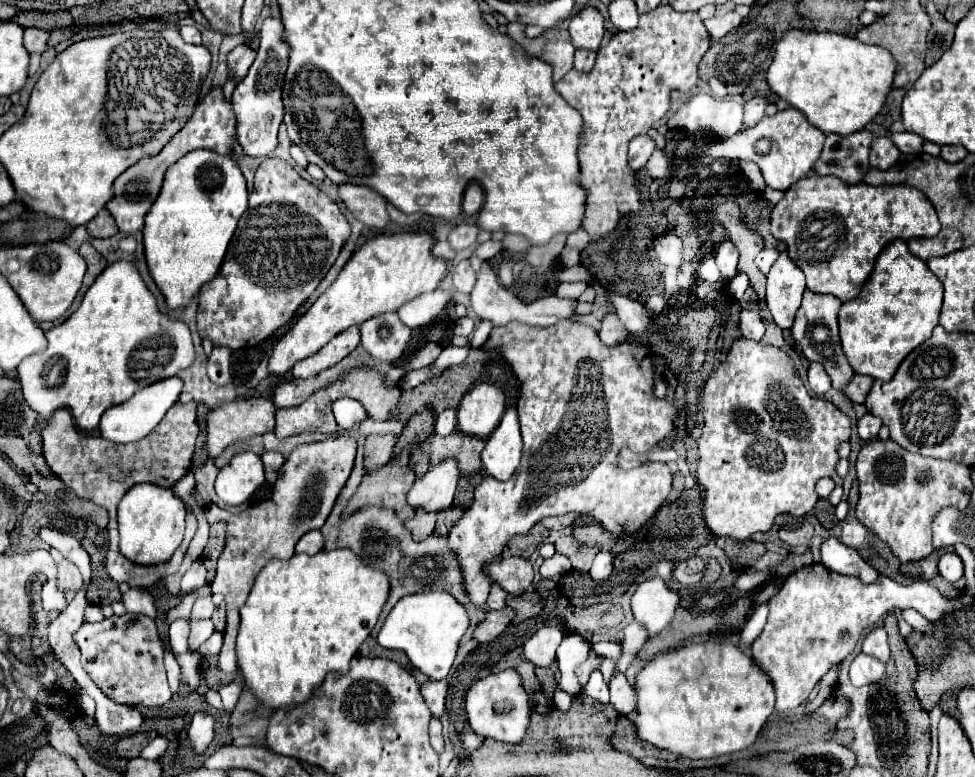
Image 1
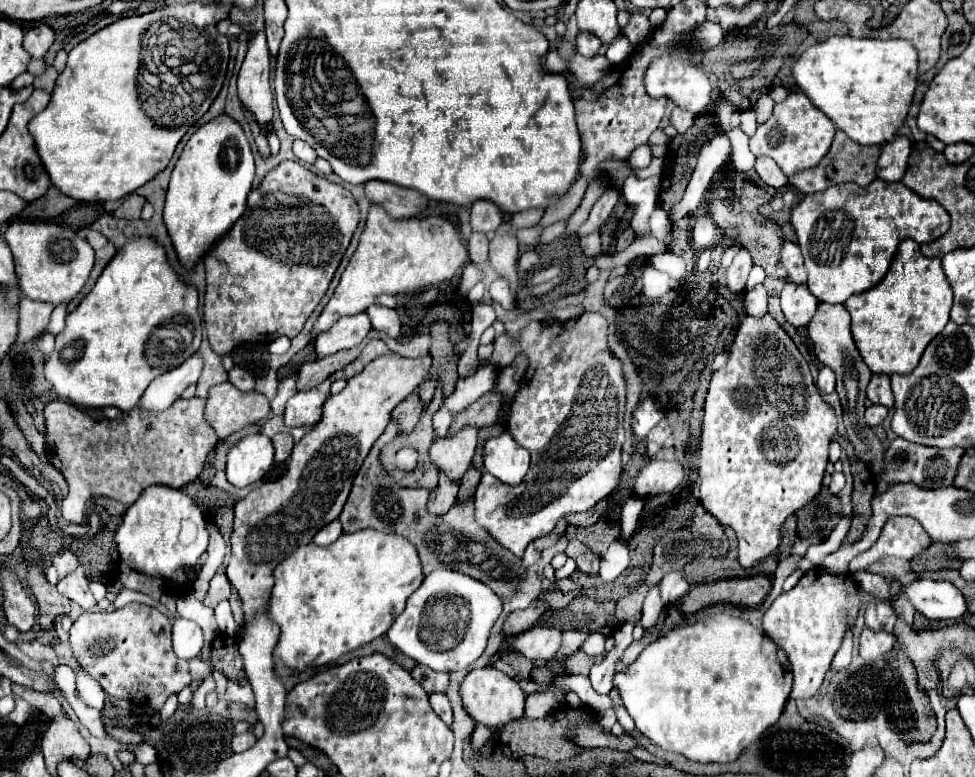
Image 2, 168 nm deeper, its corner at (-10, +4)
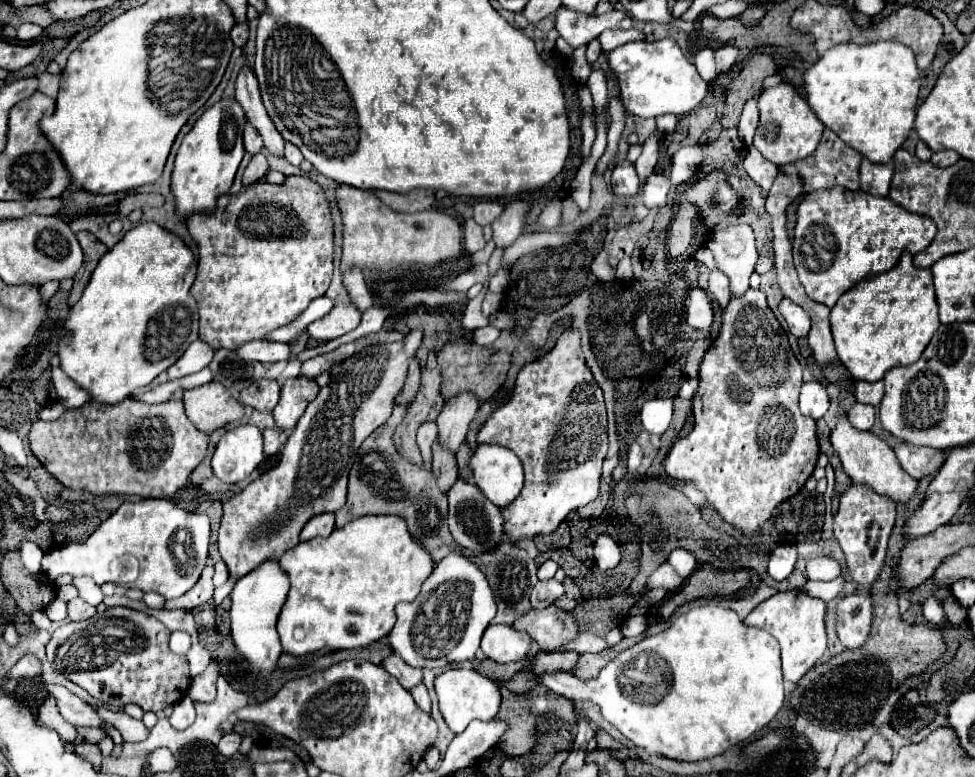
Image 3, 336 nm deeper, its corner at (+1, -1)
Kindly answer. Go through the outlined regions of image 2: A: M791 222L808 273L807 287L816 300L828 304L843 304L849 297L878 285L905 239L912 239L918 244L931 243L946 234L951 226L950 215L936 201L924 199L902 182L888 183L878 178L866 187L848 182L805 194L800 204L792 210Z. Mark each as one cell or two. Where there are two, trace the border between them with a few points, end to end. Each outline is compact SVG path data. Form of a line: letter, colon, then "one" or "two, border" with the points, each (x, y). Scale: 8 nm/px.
A: one

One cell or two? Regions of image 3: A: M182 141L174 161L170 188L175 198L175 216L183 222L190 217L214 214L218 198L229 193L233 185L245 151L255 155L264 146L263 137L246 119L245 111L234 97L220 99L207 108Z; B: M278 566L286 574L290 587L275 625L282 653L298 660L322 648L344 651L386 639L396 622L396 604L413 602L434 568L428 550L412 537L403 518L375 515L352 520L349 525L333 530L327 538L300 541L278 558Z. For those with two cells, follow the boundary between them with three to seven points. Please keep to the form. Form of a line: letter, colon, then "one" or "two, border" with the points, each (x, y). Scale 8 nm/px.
A: two, border (246, 119), (241, 127), (241, 141), (245, 150)
B: one

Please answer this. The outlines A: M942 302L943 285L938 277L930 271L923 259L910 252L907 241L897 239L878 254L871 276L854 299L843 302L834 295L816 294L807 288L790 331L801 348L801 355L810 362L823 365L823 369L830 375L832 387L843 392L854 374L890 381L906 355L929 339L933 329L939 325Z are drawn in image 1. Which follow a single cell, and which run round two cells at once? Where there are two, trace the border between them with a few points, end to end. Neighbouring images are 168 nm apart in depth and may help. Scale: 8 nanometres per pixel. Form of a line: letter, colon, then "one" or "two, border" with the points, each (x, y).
A: two, border (842, 301), (838, 309), (838, 337), (841, 351), (855, 373)

